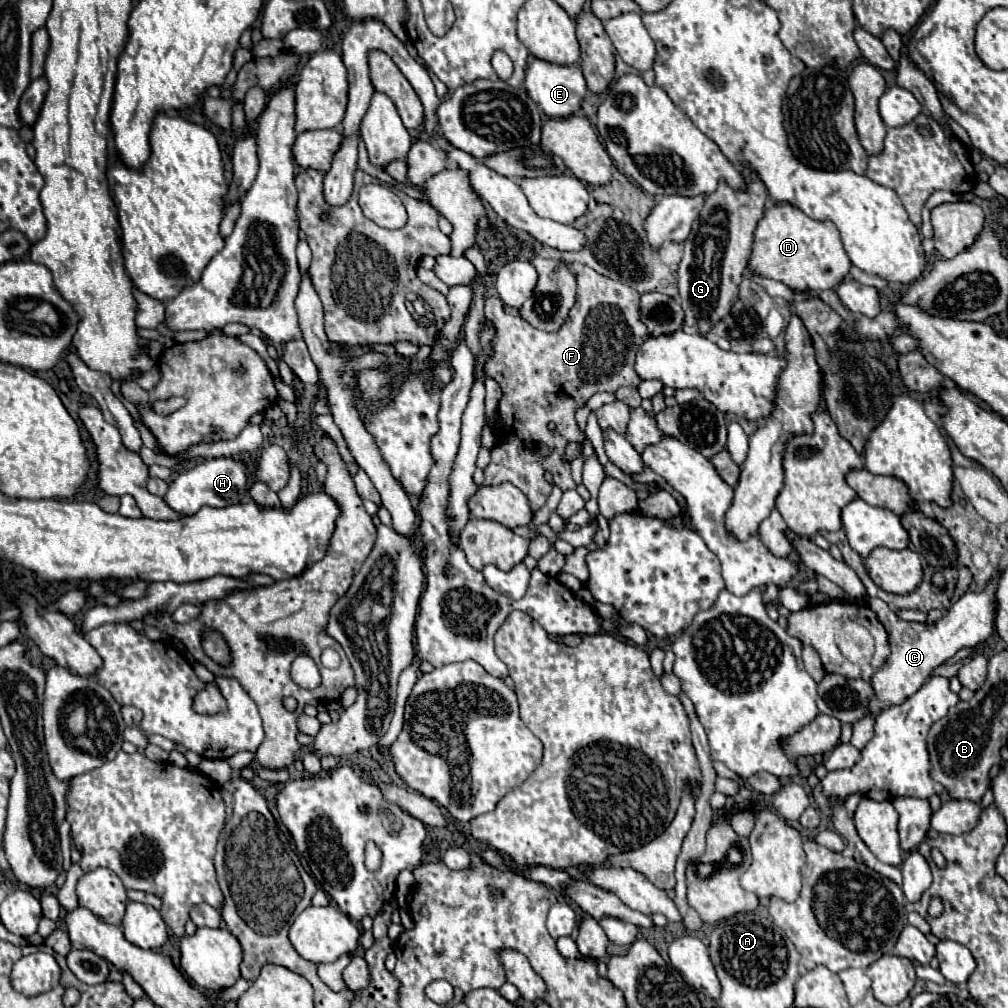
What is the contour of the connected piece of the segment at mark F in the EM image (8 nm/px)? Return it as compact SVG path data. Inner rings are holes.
M577 266L577 302L571 308L567 322L557 332L543 332L533 328L521 316L509 316L503 312L501 298L485 298L485 318L495 330L491 340L491 356L487 360L487 374L493 376L501 390L503 398L499 402L501 426L495 428L497 444L491 450L491 462L483 470L485 484L503 484L511 482L517 486L529 500L531 512L537 512L549 498L553 486L561 490L571 490L577 484L571 478L571 464L565 460L565 448L571 442L585 442L585 432L575 420L575 412L587 404L587 400L597 392L617 392L617 388L637 388L643 378L635 372L635 356L641 344L649 338L647 326L641 320L641 294L613 278L607 278L587 266ZM547 424L557 424L557 434L549 432ZM541 448L549 448L549 454L543 454ZM545 470L553 474L553 482L545 480Z

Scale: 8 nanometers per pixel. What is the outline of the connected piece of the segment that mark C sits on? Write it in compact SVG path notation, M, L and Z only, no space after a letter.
M989 582L985 592L981 594L975 592L963 594L947 610L947 614L933 624L901 620L881 598L871 598L869 606L879 614L879 620L883 622L891 644L891 656L887 658L885 666L873 674L869 682L873 688L873 696L869 698L867 710L873 716L877 716L881 710L903 704L909 696L913 696L923 686L923 682L931 676L931 672L939 664L955 656L955 652L967 646L977 646L991 636L993 618L995 618L995 582Z

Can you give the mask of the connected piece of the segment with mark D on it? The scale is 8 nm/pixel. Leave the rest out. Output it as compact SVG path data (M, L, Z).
M773 204L765 208L753 234L753 250L749 258L751 274L779 280L791 290L821 292L839 286L849 268L851 260L831 222L817 222L791 204Z

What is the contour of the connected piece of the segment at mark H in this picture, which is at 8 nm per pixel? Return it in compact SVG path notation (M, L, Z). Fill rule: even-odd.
M215 458L215 460L203 460L197 462L191 470L181 472L171 484L165 494L165 502L179 514L195 514L201 506L213 506L223 508L231 504L243 502L247 498L249 486L247 486L247 466L241 460L235 458Z

